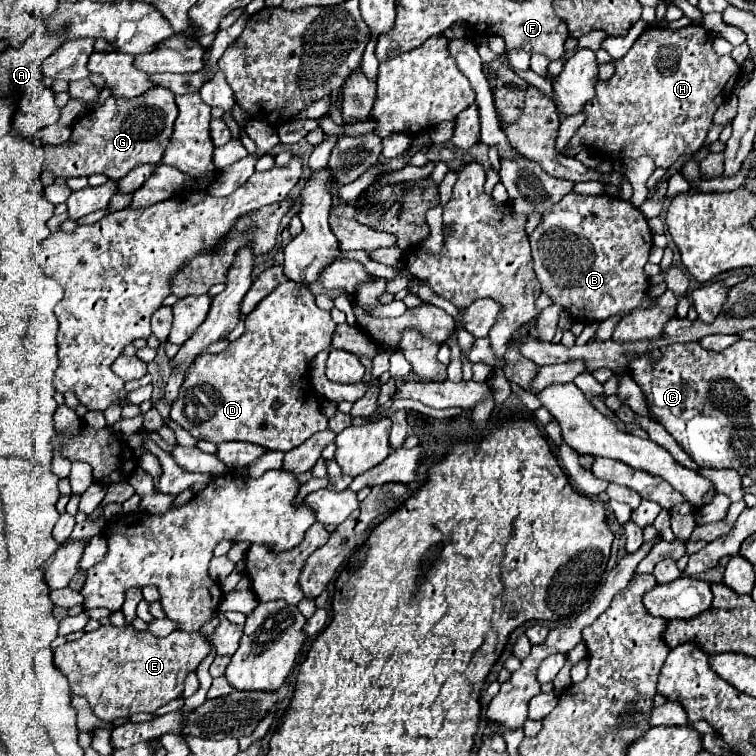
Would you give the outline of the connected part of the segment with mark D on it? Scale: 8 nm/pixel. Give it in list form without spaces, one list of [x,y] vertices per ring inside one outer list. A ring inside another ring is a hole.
[[[286,280],[246,316],[246,330],[236,342],[220,354],[198,358],[194,372],[184,378],[170,418],[194,438],[214,444],[240,440],[282,452],[300,446],[328,426],[308,378],[308,362],[320,350],[332,348],[334,330],[334,320],[316,306],[310,288]]]

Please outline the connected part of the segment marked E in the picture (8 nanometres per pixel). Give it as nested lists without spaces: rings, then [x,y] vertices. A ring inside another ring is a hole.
[[[108,624],[56,648],[54,664],[68,678],[70,692],[84,696],[100,720],[112,722],[138,712],[156,712],[170,700],[182,696],[186,676],[194,672],[208,654],[210,644],[200,632],[174,630],[158,638],[134,626],[116,628]]]

